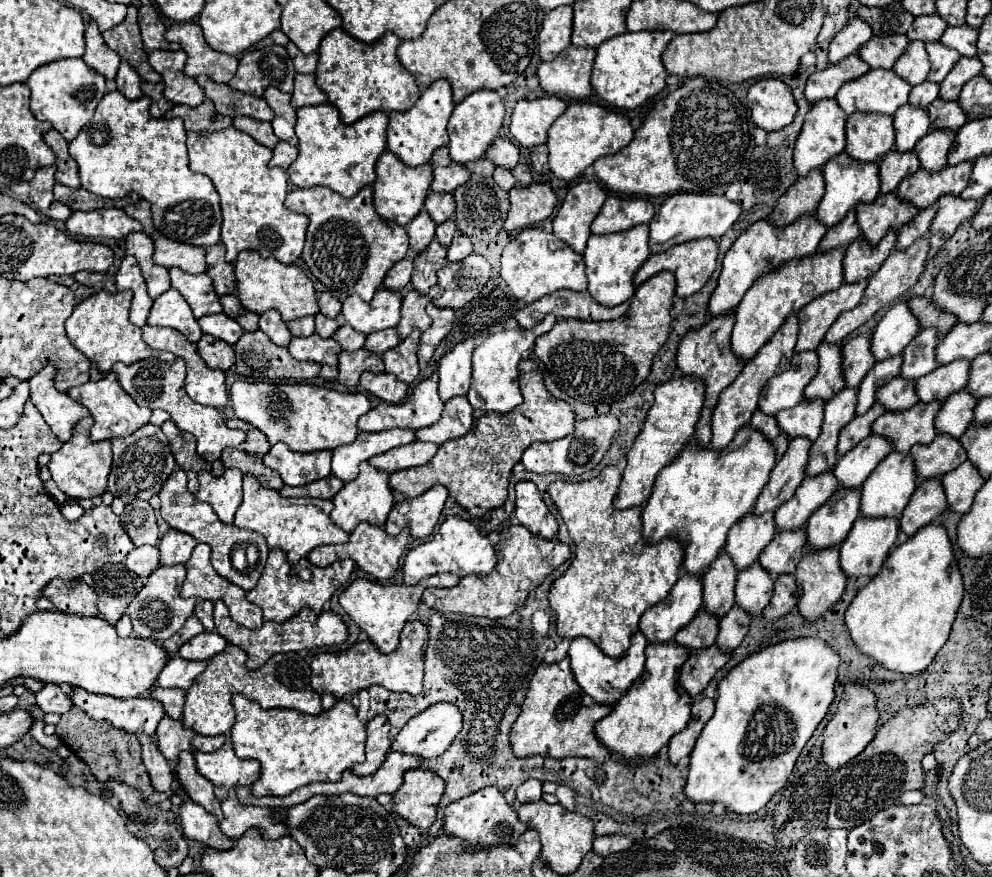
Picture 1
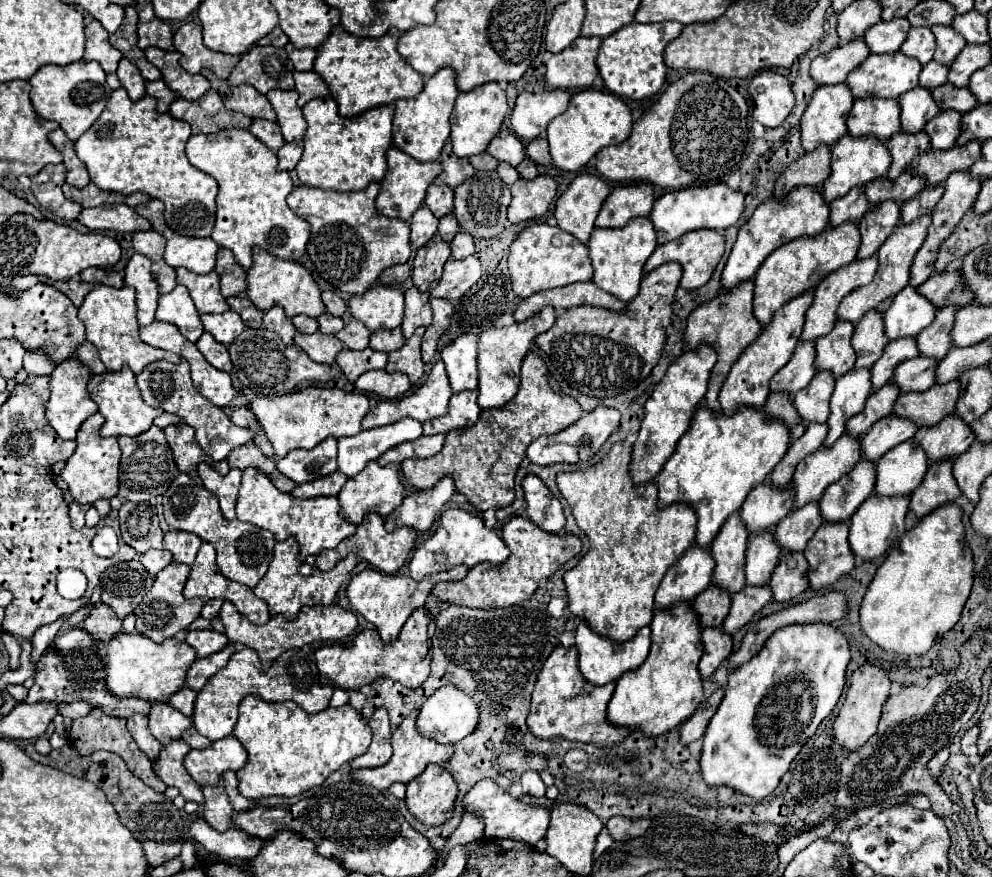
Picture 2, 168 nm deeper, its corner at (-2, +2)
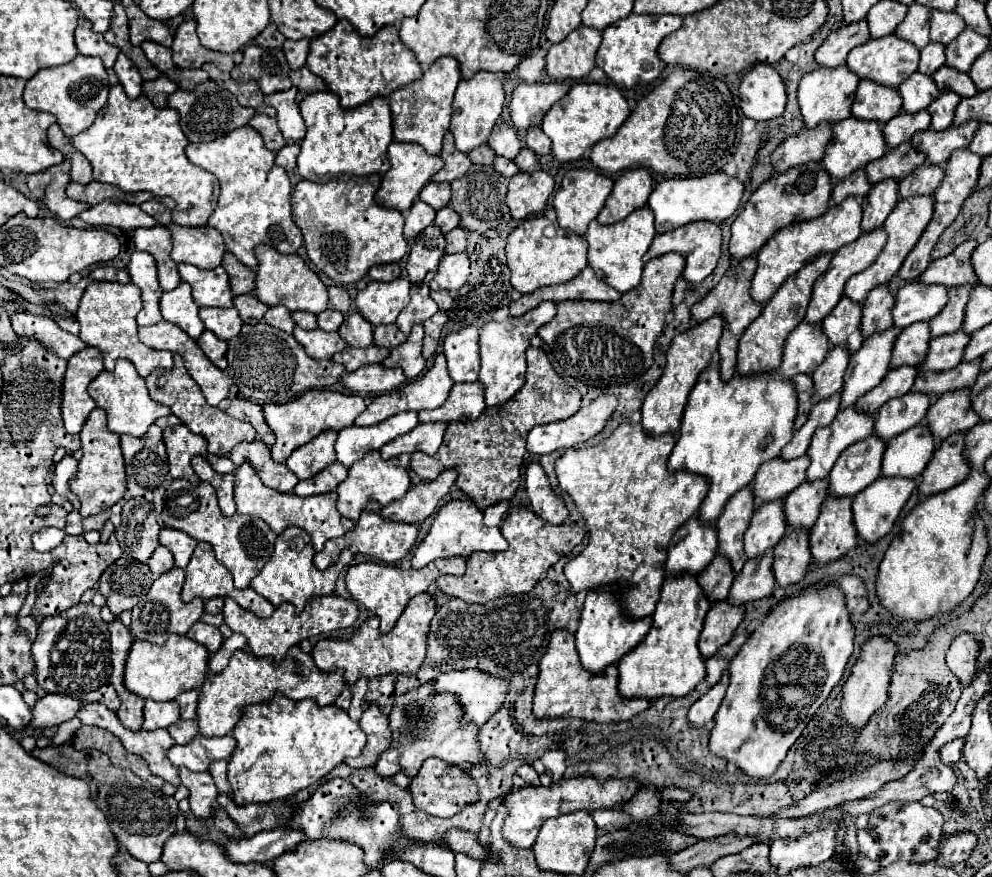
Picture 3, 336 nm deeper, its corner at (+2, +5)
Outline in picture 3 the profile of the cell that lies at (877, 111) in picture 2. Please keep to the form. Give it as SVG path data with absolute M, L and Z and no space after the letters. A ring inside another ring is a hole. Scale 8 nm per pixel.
M876 83L858 85L858 91L852 103L852 117L888 123L900 111L902 111L902 103L896 89L876 87Z

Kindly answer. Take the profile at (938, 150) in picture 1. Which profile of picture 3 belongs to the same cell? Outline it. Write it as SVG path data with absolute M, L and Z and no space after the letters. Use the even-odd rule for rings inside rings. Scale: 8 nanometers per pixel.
M942 93L942 95L928 107L928 113L932 115L930 129L934 129L934 131L944 131L946 127L950 127L958 103L960 103L960 97L958 97L958 95Z

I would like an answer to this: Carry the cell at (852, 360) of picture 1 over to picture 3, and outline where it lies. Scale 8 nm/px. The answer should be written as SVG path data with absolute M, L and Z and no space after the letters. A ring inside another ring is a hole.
M880 285L868 293L868 299L862 303L862 323L860 323L860 333L864 339L892 327L890 313L892 303L894 295L890 295L886 285Z

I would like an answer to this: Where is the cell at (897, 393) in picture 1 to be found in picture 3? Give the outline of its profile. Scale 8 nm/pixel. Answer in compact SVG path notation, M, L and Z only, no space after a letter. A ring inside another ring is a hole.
M956 331L952 335L944 335L940 339L932 339L926 359L922 365L918 365L918 373L926 371L950 371L954 369L962 359L962 351L968 345L970 335L964 335L964 331Z

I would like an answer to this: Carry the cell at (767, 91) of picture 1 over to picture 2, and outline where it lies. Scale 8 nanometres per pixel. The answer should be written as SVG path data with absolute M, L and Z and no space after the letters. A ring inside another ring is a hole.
M772 70L756 74L748 86L748 94L754 100L752 118L766 128L780 126L794 106L794 94L790 82Z

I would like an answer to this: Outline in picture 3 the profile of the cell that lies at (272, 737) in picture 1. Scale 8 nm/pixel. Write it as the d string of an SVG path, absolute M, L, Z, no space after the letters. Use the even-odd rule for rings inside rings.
M284 695L244 707L232 735L236 749L228 763L228 781L238 805L290 797L318 783L346 757L358 757L366 745L358 721L352 721L344 709L336 705L318 707L312 699L292 701Z

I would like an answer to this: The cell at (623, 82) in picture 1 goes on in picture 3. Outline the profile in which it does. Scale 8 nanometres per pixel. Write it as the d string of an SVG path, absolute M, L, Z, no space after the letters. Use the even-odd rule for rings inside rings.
M628 15L626 19L616 21L614 25L606 27L602 33L602 43L596 53L596 65L616 83L622 87L636 87L636 85L650 85L658 79L662 67L658 59L658 45L660 41L676 31L682 25L682 17L678 15Z

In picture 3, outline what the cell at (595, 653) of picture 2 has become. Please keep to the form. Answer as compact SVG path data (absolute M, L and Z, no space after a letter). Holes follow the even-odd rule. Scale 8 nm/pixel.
M608 587L588 593L580 615L580 625L576 631L576 649L580 655L582 667L588 669L590 673L602 673L610 665L618 663L628 651L638 647L640 641L650 631L650 627L652 627L652 617L636 619L636 621L626 619L618 603L618 597Z

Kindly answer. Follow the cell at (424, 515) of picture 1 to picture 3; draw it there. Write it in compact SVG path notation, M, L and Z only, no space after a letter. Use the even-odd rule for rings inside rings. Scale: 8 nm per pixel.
M446 469L434 481L422 481L410 487L402 499L382 507L382 517L386 521L422 523L434 513L438 501L450 491L454 481L456 481L456 471Z

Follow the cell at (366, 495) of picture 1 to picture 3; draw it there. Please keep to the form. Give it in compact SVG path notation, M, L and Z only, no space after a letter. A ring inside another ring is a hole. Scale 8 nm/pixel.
M372 451L360 463L354 463L348 469L346 481L342 481L338 485L338 489L336 489L336 493L338 493L338 511L340 511L342 517L358 521L360 511L370 501L378 501L380 505L388 505L388 503L400 499L408 489L410 489L410 477L408 477L408 471L404 467L400 467L398 459L392 457L392 459L384 461L378 451Z

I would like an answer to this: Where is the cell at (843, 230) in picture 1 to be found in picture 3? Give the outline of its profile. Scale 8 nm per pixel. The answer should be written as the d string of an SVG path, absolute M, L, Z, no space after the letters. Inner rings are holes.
M858 169L848 179L838 181L834 185L832 201L836 205L840 205L846 197L860 197L860 199L864 199L868 195L868 191L870 191L870 183L868 183L868 179L864 175L864 169Z

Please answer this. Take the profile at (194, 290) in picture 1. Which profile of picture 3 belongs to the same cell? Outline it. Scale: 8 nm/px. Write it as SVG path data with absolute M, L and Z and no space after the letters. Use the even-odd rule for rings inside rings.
M178 263L182 281L190 283L194 303L198 307L232 307L232 291L228 287L228 273L222 267L204 271L194 265ZM226 293L226 303L222 301Z

